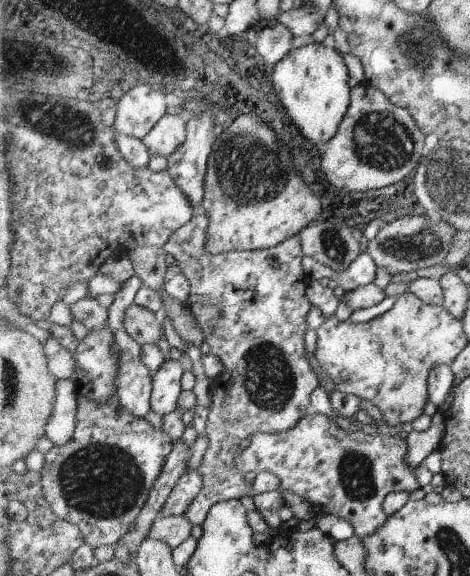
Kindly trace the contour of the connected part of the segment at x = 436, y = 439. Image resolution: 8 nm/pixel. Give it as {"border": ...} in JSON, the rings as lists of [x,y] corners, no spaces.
{"border":[[[436,412],[431,417],[431,426],[429,430],[419,432],[412,431],[408,434],[407,452],[405,455],[405,464],[413,468],[418,468],[423,464],[425,458],[436,449],[439,449],[439,444],[444,435],[445,416],[439,412]]]}

